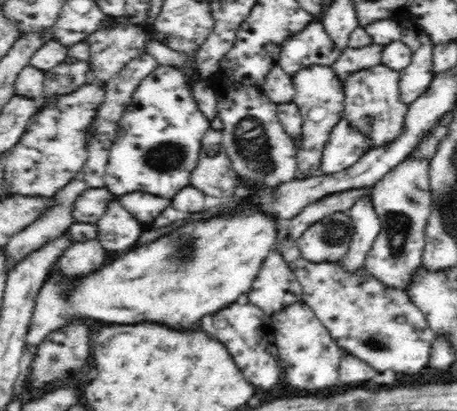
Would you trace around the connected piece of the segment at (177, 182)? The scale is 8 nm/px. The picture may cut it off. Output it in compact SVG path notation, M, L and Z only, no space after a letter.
M159 64L159 67L137 86L137 91L133 93L133 103L125 108L119 124L120 131L110 146L104 177L105 187L111 193L117 196L143 191L167 197L170 201L179 190L190 185L190 175L196 168L201 140L210 129L210 120L194 101L188 74L181 68Z

